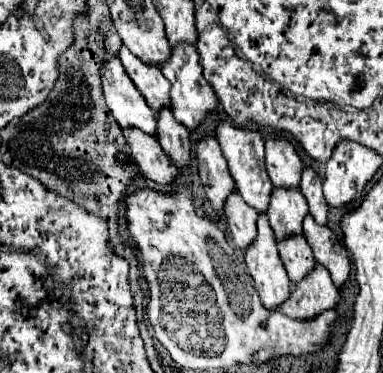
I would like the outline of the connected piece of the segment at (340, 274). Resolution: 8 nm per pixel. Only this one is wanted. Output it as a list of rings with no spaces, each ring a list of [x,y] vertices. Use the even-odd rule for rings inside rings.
[[[307,214],[303,220],[303,234],[305,234],[309,246],[313,248],[315,260],[321,262],[329,270],[335,286],[341,288],[343,282],[349,278],[351,262],[349,262],[347,250],[341,246],[341,242],[333,234],[333,230],[329,226],[315,224],[313,216]]]

